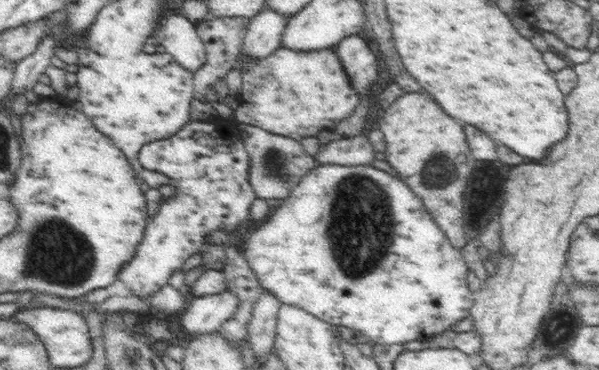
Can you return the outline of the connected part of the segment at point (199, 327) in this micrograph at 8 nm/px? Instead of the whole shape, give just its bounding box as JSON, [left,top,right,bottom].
[180,290,240,336]

